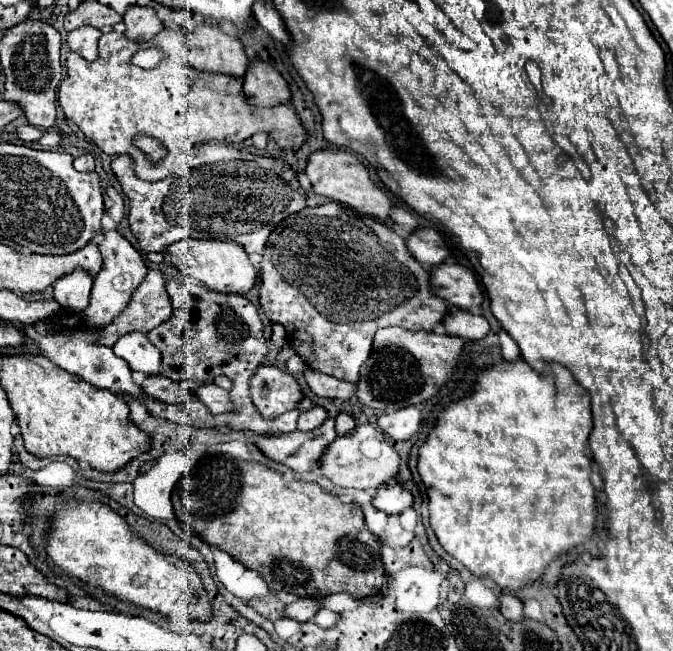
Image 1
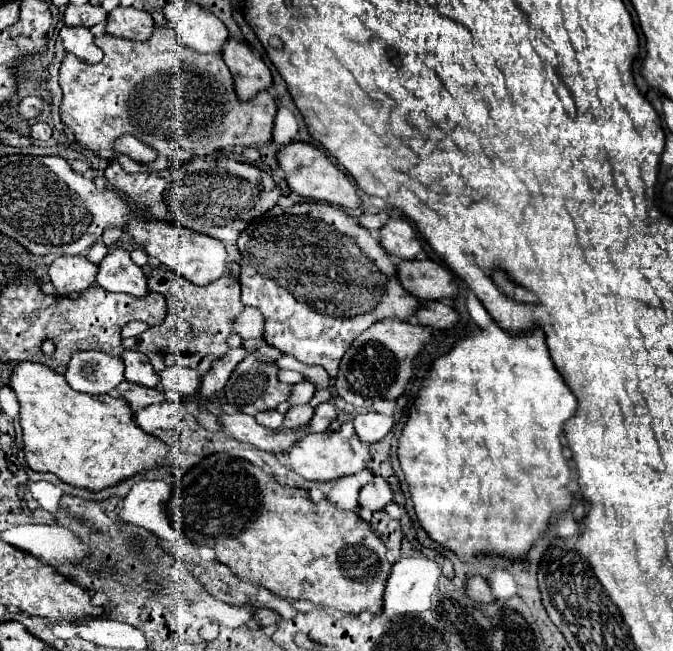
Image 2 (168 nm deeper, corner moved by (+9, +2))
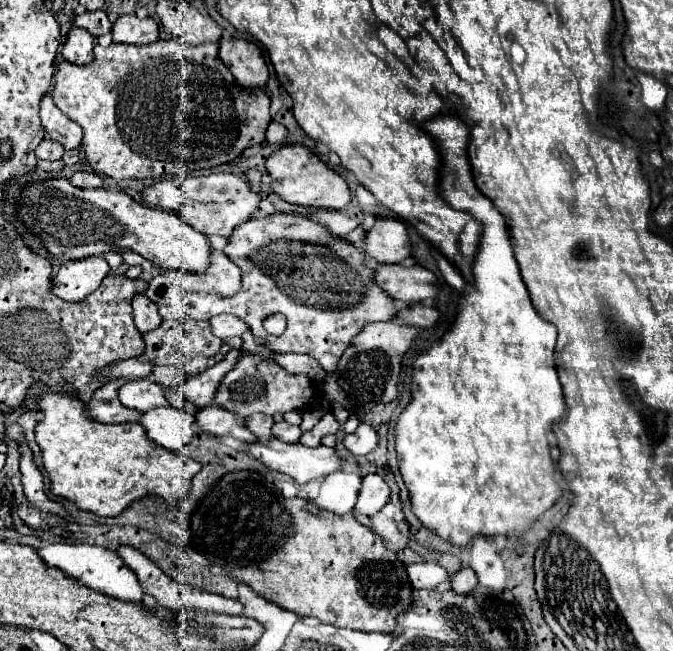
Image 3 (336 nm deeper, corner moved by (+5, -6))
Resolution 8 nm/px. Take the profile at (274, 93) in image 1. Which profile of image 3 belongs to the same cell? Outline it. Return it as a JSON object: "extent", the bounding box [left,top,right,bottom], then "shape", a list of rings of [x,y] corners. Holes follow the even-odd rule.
{"extent":[219,38,269,88],"shape":[[[233,38],[219,42],[219,56],[229,72],[235,76],[237,84],[243,88],[261,88],[267,84],[269,70],[263,52],[257,44]]]}

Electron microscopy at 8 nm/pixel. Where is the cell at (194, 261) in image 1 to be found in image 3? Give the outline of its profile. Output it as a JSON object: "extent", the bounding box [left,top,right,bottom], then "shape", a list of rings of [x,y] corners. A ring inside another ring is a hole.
{"extent":[19,178,209,272],"shape":[[[63,178],[43,180],[39,184],[29,186],[23,192],[23,198],[19,202],[19,216],[25,222],[25,226],[35,236],[39,236],[45,248],[57,258],[65,256],[67,260],[81,260],[93,254],[101,256],[101,254],[117,252],[117,250],[133,250],[163,270],[175,268],[175,270],[187,270],[187,272],[203,272],[209,268],[209,240],[201,232],[193,230],[183,218],[171,212],[149,208],[149,206],[135,202],[129,194],[121,190],[115,190],[115,192],[109,192],[103,188],[81,190]]]}

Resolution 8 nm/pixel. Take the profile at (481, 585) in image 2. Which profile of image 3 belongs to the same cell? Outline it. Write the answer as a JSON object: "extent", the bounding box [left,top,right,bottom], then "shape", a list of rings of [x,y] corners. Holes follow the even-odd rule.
{"extent":[449,568,477,594],"shape":[[[459,568],[449,578],[449,582],[451,582],[451,590],[453,592],[457,592],[457,594],[469,594],[475,588],[475,584],[477,584],[477,576],[475,576],[475,572],[471,568]]]}

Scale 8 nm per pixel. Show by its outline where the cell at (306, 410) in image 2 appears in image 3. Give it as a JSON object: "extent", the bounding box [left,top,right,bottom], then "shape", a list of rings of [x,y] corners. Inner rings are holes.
{"extent":[271,420,303,442],"shape":[[[285,420],[283,422],[277,422],[273,428],[271,428],[271,434],[283,442],[299,442],[299,436],[303,434],[299,426],[291,426],[287,424]]]}

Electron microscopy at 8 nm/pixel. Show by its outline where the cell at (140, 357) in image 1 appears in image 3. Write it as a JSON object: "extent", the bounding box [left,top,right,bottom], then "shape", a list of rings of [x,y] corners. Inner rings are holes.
{"extent":[119,378,169,414],"shape":[[[143,378],[143,380],[133,380],[127,382],[125,386],[119,388],[119,400],[123,406],[137,410],[141,414],[149,412],[151,408],[167,406],[169,402],[163,396],[163,390],[159,384]]]}

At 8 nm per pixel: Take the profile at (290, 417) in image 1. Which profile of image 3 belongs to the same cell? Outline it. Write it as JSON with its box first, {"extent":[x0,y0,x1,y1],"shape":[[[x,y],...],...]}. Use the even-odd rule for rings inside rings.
{"extent":[245,414,273,440],"shape":[[[255,414],[245,418],[247,428],[253,432],[253,436],[257,440],[269,440],[271,438],[271,426],[273,426],[273,418],[267,414]]]}

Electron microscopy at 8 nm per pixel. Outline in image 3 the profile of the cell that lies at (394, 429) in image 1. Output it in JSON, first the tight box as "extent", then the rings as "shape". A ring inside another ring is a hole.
{"extent":[343,424,377,456],"shape":[[[359,424],[353,434],[345,434],[343,444],[353,456],[365,456],[377,446],[377,432],[369,424]]]}

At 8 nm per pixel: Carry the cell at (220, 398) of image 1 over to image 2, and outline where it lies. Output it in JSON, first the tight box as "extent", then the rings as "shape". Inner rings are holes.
{"extent":[159,366,201,396],"shape":[[[171,366],[171,368],[165,368],[159,376],[163,380],[165,390],[177,390],[185,396],[197,396],[199,394],[201,376],[191,368]]]}

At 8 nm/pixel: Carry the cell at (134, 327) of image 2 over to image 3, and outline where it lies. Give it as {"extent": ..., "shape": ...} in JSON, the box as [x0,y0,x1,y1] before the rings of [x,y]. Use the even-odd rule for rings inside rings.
{"extent":[133,294,163,334],"shape":[[[137,294],[133,300],[133,318],[135,318],[135,326],[141,334],[147,334],[155,328],[159,328],[159,324],[163,322],[157,306],[145,296],[145,294]]]}

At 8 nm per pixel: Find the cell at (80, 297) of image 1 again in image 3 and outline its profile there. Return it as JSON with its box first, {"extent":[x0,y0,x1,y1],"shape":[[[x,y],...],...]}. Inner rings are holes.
{"extent":[53,256,109,302],"shape":[[[87,256],[85,260],[65,260],[53,278],[53,294],[79,302],[95,292],[101,280],[109,274],[109,264],[103,256]]]}

